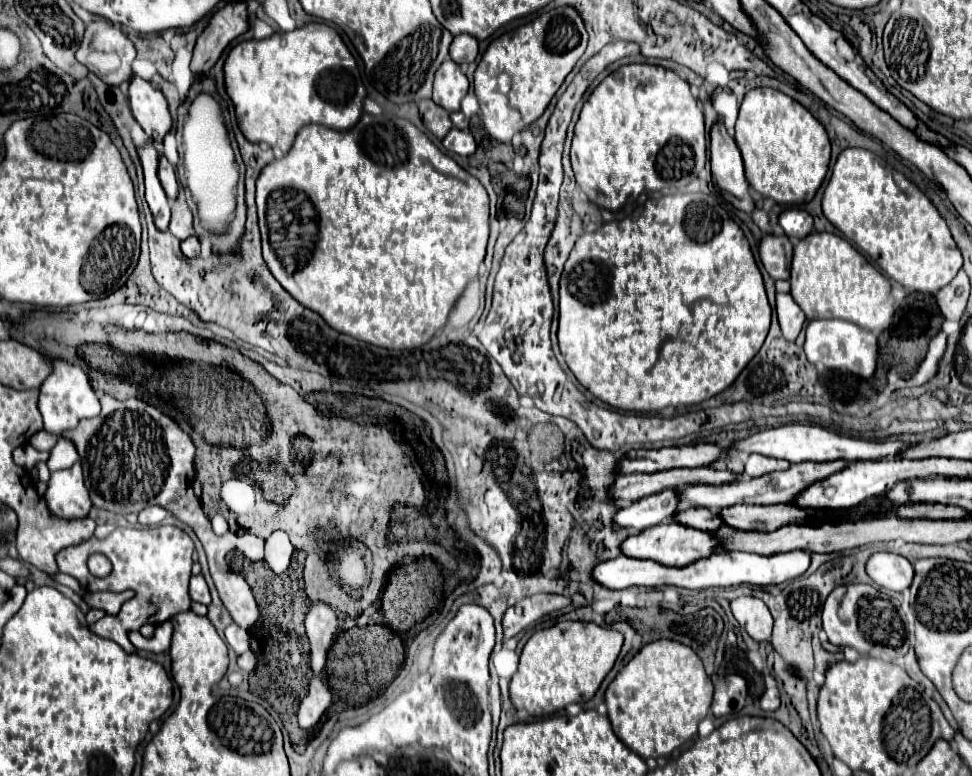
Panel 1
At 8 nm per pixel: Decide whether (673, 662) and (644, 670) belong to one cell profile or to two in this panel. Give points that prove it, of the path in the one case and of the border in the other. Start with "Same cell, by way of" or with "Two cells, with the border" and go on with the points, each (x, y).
Same cell, by way of (658, 660)

